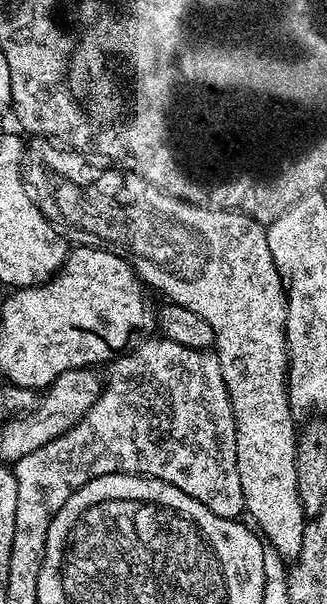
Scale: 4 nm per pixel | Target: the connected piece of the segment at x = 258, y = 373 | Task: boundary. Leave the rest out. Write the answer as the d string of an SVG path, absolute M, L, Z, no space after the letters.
M35 138L26 145L23 153L23 180L35 201L35 205L41 210L41 214L47 221L60 232L72 245L86 246L88 248L104 248L106 252L117 254L123 259L136 276L143 281L148 289L156 288L159 292L167 295L166 299L172 304L180 304L183 308L193 310L213 326L215 343L213 351L221 366L221 378L225 378L225 386L229 394L229 402L233 406L235 415L235 429L237 430L237 474L241 477L241 494L243 495L243 507L246 515L252 516L254 527L265 537L266 543L277 550L277 554L284 561L293 562L299 557L301 550L301 538L303 537L303 526L305 513L301 506L301 498L297 490L297 458L295 450L297 447L297 424L295 428L296 413L291 410L291 403L287 397L287 335L284 332L287 321L287 296L286 285L283 277L273 262L273 256L269 249L267 229L258 220L247 215L246 212L238 210L224 210L212 208L201 204L190 204L187 200L179 200L167 192L163 192L157 186L153 186L144 176L138 176L136 172L127 170L114 172L111 168L94 168L86 155L72 150L67 146L60 146L47 138Z

